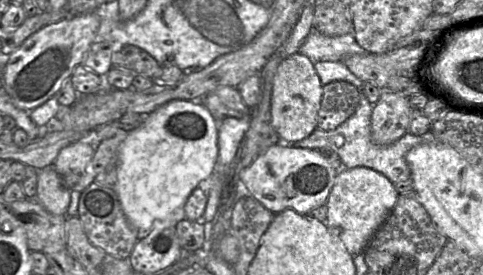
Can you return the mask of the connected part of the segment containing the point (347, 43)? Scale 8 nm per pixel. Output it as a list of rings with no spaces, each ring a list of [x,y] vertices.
[[[314,27],[298,53],[316,62],[341,62],[345,57],[368,53],[356,41],[352,33],[342,36],[325,36]]]

